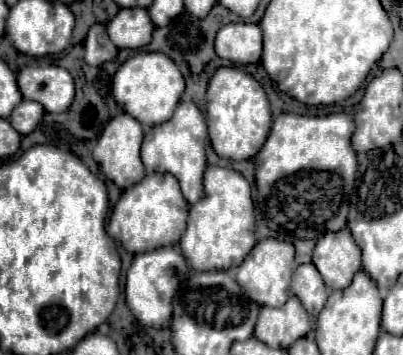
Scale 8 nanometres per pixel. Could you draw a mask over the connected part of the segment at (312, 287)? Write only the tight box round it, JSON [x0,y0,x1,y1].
[291,263,329,311]

